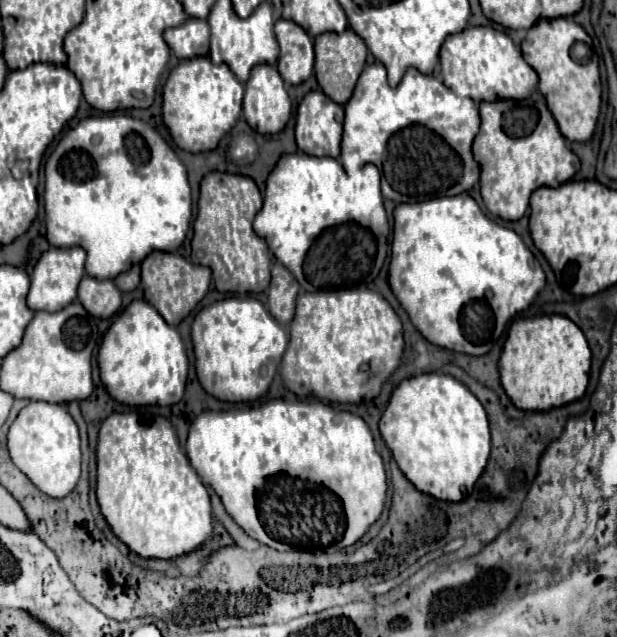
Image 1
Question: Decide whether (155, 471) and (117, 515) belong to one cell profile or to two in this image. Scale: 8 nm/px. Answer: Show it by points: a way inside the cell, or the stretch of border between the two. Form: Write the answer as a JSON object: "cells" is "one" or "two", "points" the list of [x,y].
{"cells":"one","points":[[139,477],[119,523],[115,516]]}

